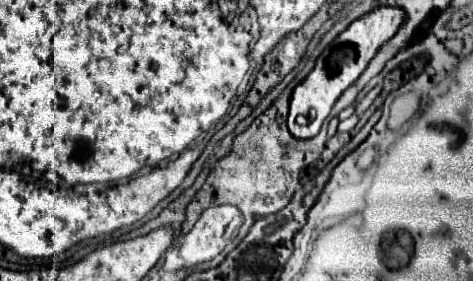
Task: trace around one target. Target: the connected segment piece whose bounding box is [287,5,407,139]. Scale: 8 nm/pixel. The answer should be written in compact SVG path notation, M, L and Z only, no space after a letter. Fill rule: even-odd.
M375 7L373 11L369 11L367 15L355 19L343 33L339 33L335 37L335 41L317 57L313 71L295 87L293 95L291 95L291 103L289 103L289 119L287 119L287 127L291 131L293 137L297 139L309 139L315 137L321 129L321 123L325 121L325 117L329 115L333 103L339 99L339 95L353 85L353 81L365 71L365 67L369 65L369 61L373 59L373 55L379 51L379 47L383 43L387 43L401 27L401 23L405 23L407 13L401 7ZM311 109L317 111L315 119L309 121L307 125L299 125L295 121L297 115L307 115Z

